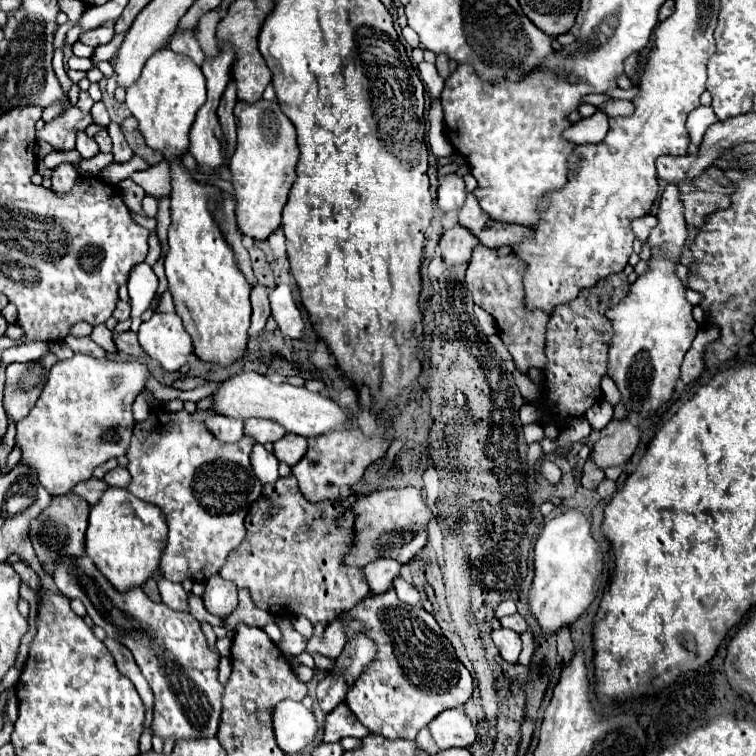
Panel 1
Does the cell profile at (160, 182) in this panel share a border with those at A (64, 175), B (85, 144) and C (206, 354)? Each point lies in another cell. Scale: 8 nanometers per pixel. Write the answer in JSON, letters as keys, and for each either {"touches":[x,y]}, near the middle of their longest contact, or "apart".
{"A":"apart","B":"apart","C":{"touches":[170,178]}}

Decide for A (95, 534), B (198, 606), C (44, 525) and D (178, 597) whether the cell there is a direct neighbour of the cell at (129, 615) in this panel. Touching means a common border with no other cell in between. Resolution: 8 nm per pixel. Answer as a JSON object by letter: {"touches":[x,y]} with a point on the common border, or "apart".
{"A":{"touches":[106,579]},"B":{"touches":[193,617]},"C":{"touches":[64,558]},"D":{"touches":[172,607]}}

